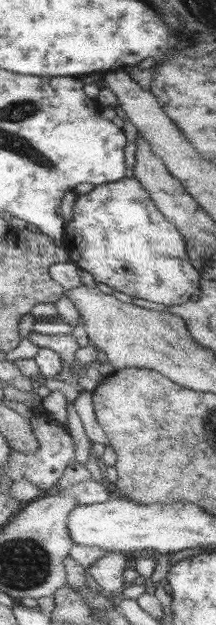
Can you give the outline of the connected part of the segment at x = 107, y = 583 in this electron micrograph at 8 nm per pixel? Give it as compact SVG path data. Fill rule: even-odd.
M109 551L107 556L103 556L88 571L104 590L111 592L111 594L117 594L115 599L120 601L125 584L127 584L125 582L125 570L127 569L127 554Z

